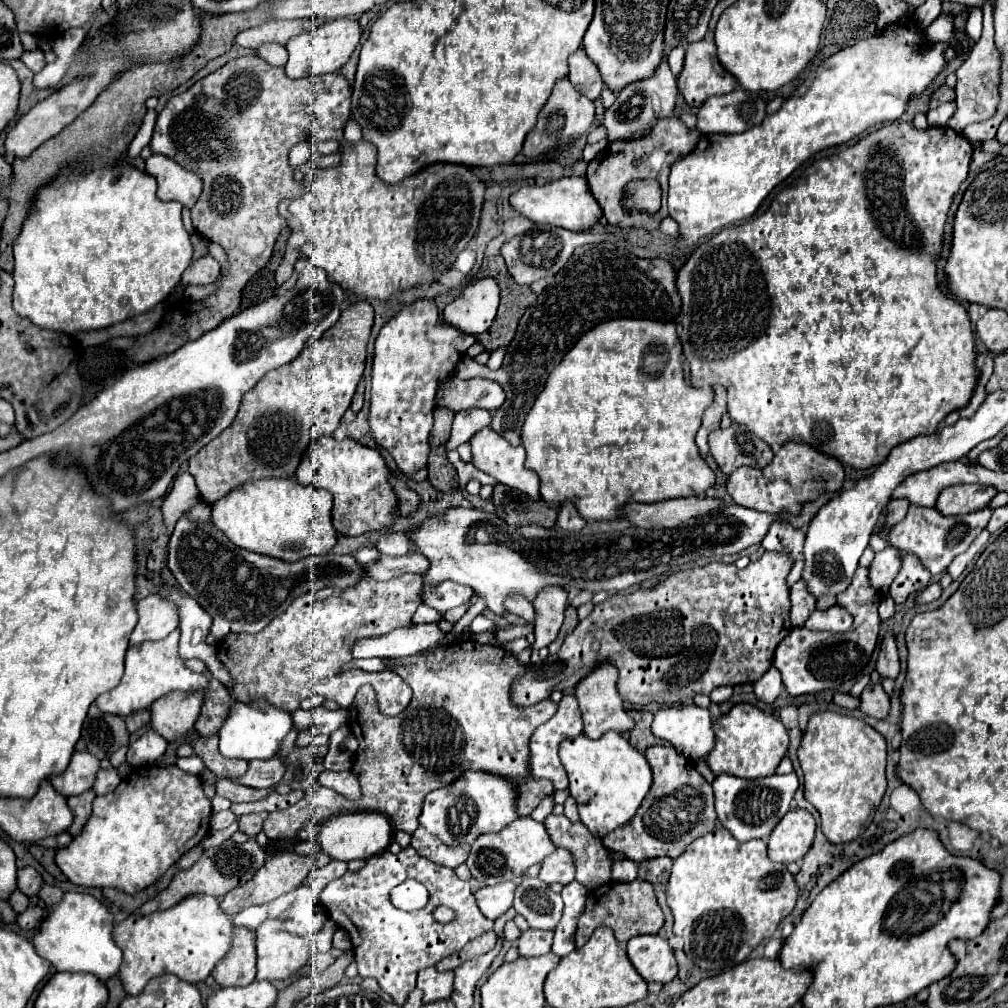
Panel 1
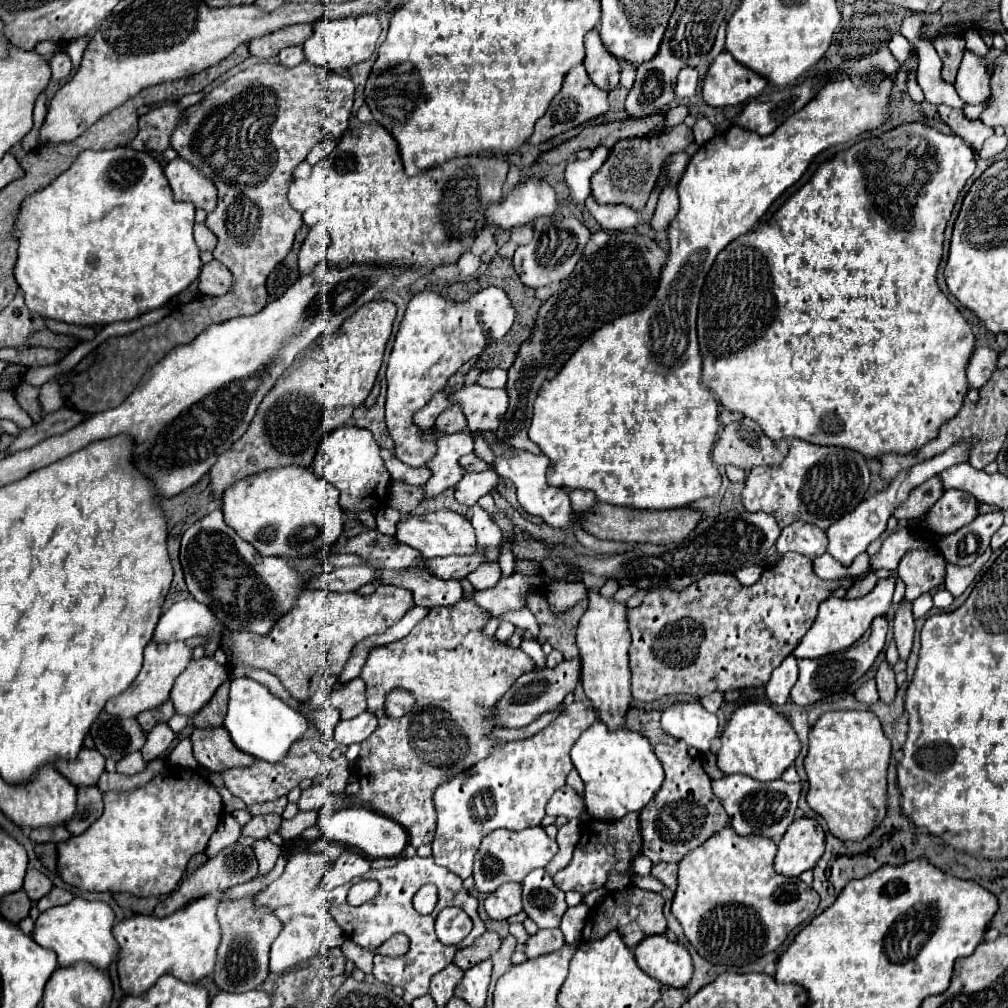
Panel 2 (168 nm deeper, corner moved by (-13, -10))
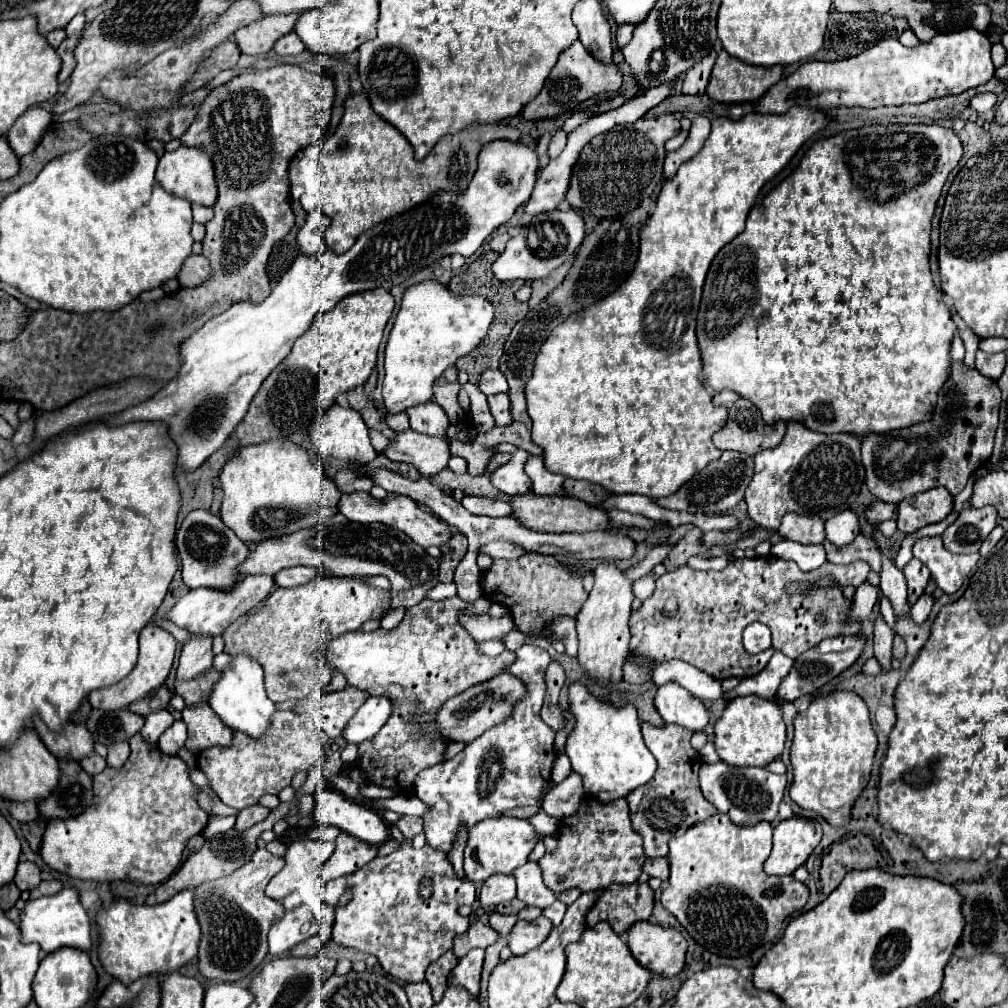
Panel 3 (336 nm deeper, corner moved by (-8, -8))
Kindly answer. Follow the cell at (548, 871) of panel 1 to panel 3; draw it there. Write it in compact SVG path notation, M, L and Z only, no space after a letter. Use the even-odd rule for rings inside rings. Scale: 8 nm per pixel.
M583 798L579 810L561 820L559 844L553 854L545 854L539 860L539 866L543 870L545 884L557 894L573 886L581 892L589 892L609 884L637 882L643 872L645 858L641 836L631 826L627 800L601 804L595 798Z

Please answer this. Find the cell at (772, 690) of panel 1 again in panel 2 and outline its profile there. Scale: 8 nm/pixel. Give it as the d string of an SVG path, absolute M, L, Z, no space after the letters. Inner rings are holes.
M790 654L774 672L772 678L768 680L768 684L764 686L766 696L772 704L776 706L784 706L790 698L790 690L798 680L798 666L796 666L796 658Z

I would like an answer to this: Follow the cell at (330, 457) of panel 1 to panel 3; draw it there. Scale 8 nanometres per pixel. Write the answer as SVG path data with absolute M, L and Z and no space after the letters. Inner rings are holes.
M333 404L331 410L325 410L321 414L321 418L313 426L311 440L313 440L311 454L323 464L325 470L327 468L335 470L335 472L355 470L357 466L367 464L377 456L373 446L371 446L369 430L367 430L367 424L363 422L361 414L357 410L351 410L351 408L341 408L339 404Z

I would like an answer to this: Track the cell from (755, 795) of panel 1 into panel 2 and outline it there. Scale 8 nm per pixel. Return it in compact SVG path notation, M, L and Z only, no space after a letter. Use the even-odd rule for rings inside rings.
M732 774L720 780L712 780L712 792L724 806L726 814L730 816L730 826L742 836L762 834L762 836L770 836L774 842L780 840L780 836L794 820L794 810L800 798L800 790L802 790L800 782L784 782L780 778L770 782L760 782L744 774Z

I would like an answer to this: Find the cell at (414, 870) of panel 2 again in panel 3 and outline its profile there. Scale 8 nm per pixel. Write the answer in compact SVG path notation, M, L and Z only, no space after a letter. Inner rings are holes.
M405 840L401 844L401 848L395 850L393 854L377 856L369 864L365 864L361 870L349 874L349 876L341 876L341 878L335 878L335 880L327 882L327 892L325 892L323 900L331 908L335 908L333 942L337 946L353 948L353 950L375 956L379 966L383 968L383 972L387 972L393 978L409 984L409 982L423 982L427 966L431 962L435 962L437 958L441 958L441 954L445 954L451 948L455 936L465 934L465 930L469 930L469 926L471 926L469 918L459 916L457 910L463 904L473 904L475 902L475 886L467 878L457 878L451 862L439 850L433 850L427 844L421 850L415 850L411 846L411 842ZM423 876L429 876L433 880L433 896L427 902L417 896L419 880ZM347 886L353 888L353 900L347 906L339 908L337 906L339 896L345 892Z

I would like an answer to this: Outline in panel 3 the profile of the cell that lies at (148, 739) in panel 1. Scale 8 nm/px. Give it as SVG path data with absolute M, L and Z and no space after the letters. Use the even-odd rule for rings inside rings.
M157 710L157 712L151 712L147 718L145 718L145 726L141 728L141 736L149 742L149 744L155 744L159 740L159 736L173 724L173 716L167 712L167 710Z

